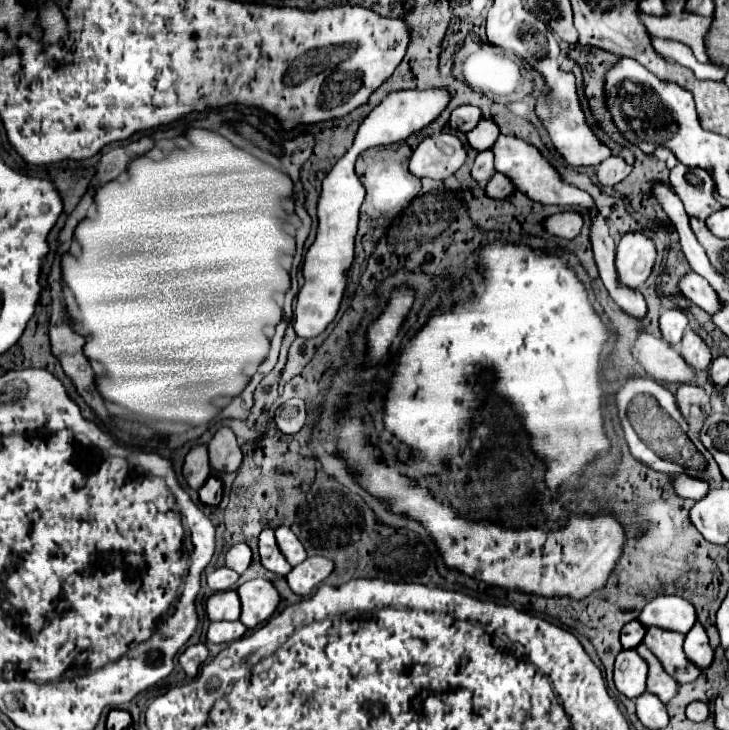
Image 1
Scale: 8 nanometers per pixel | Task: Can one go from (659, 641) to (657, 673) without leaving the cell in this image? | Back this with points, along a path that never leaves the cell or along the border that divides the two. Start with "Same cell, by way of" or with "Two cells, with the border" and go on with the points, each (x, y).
Two cells, with the border (643, 641), (647, 648), (654, 652), (655, 656), (661, 661), (663, 668), (677, 682), (680, 682), (680, 685)

